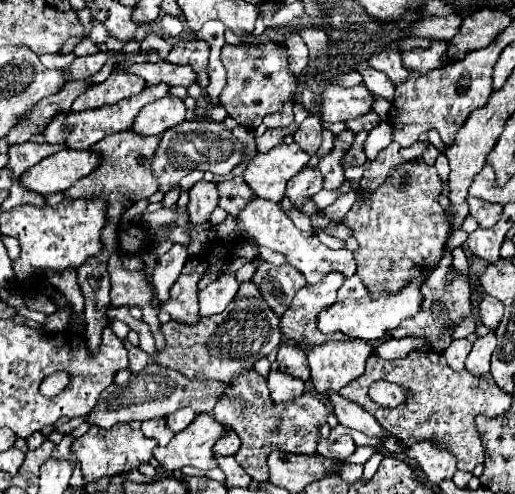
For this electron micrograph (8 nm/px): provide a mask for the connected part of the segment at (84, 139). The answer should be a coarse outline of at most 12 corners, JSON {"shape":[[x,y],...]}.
{"shape":[[170,85],[70,113],[70,149],[88,149],[106,135],[130,129],[144,105],[170,95]]}

